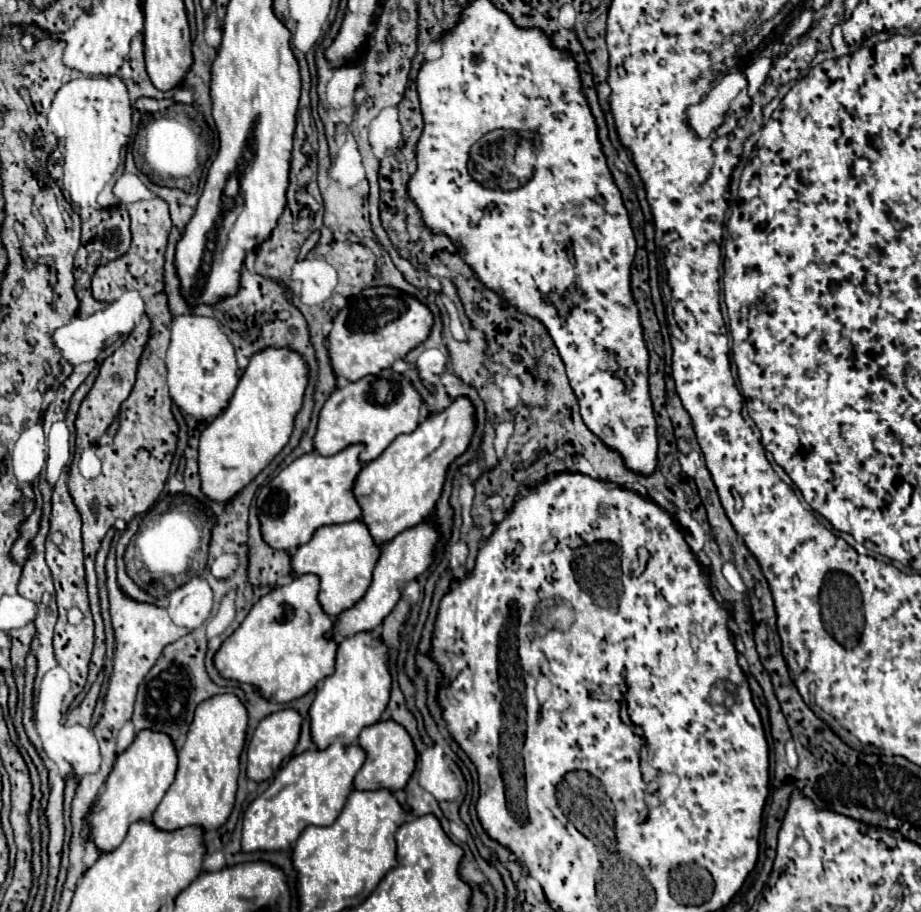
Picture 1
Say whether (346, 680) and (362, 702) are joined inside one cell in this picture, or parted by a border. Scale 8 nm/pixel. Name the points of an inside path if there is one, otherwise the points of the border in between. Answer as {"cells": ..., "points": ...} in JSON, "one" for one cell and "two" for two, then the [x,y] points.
{"cells":"one","points":[[359,690]]}

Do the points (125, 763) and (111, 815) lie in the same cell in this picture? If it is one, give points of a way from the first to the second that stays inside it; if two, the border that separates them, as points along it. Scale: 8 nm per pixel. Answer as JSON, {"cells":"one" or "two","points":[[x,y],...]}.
{"cells":"one","points":[[128,789]]}

